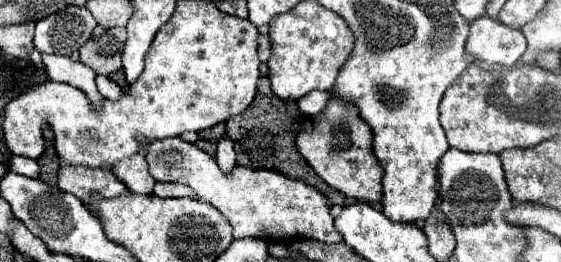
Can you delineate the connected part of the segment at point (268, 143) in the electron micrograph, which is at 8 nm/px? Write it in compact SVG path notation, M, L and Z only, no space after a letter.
M262 77L258 83L258 91L256 91L256 99L250 103L248 111L232 117L226 121L226 137L234 141L234 151L236 151L236 159L242 167L250 167L250 169L270 169L270 171L278 171L284 173L290 179L300 179L306 185L312 185L314 189L318 189L320 193L326 195L330 207L332 205L342 205L346 197L328 187L314 171L312 167L306 163L306 159L298 153L296 149L296 135L298 129L302 129L302 113L296 107L296 101L282 101L278 99L272 89L270 89L270 81L268 77Z

